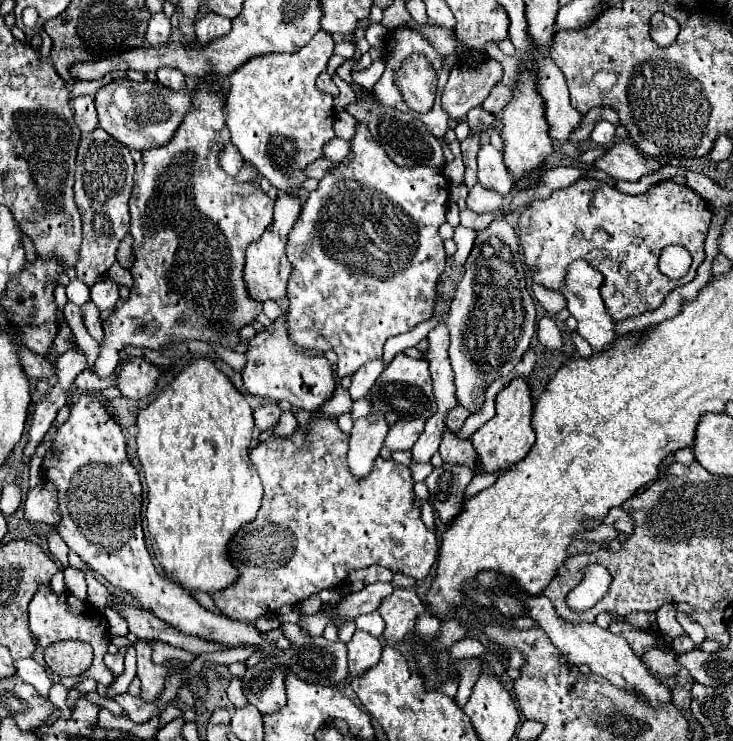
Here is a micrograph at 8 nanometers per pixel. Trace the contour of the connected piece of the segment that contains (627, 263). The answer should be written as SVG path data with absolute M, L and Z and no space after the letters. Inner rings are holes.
M580 179L564 189L556 189L548 199L544 201L532 201L518 219L518 239L524 249L524 259L528 267L534 267L534 283L540 283L548 289L558 289L564 283L566 267L576 261L584 259L588 265L598 269L604 275L604 283L600 287L604 305L608 315L614 321L642 315L646 311L654 311L664 303L664 297L674 291L676 287L682 287L690 283L696 277L696 269L704 261L704 239L710 227L712 211L710 205L694 193L686 185L678 185L674 181L662 181L658 185L652 185L642 195L626 195L620 193L616 187L610 187L598 179ZM668 245L680 245L690 251L692 265L690 271L682 279L670 279L660 273L658 269L658 257L664 247Z

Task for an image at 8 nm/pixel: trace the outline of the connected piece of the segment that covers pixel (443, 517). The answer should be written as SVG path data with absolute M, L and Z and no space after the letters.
M444 463L442 467L434 469L426 477L426 485L430 491L430 505L438 513L440 521L448 527L456 515L462 513L464 509L464 491L468 483L472 481L474 473L468 467L462 465L448 465Z

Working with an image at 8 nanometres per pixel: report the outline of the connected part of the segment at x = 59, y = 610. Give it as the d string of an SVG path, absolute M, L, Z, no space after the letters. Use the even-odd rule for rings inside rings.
M40 585L42 589L36 591L32 603L30 603L30 631L34 633L34 637L38 639L38 647L32 655L32 659L36 663L40 663L46 669L46 675L54 681L54 683L62 683L68 689L74 689L82 679L94 679L96 683L102 683L104 687L108 687L114 681L114 675L110 673L110 669L104 665L104 655L106 649L110 645L110 633L108 633L108 621L104 617L104 613L96 607L90 607L86 601L76 599L72 593L62 591L60 595L56 595L52 591L50 585ZM66 639L76 639L76 641L86 641L94 647L94 661L92 667L85 671L80 677L58 677L52 673L52 669L46 665L44 661L44 647L52 645L54 641L66 641Z

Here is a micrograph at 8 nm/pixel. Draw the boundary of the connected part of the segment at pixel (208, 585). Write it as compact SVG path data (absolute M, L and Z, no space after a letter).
M196 359L184 367L158 399L138 415L138 459L148 485L146 519L154 557L164 573L188 591L212 595L238 581L240 573L230 561L228 545L240 527L256 519L262 501L260 477L248 457L252 431L254 419L248 401L208 359Z

